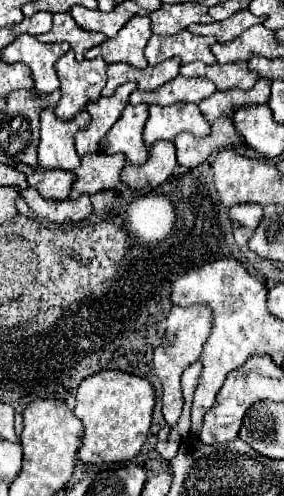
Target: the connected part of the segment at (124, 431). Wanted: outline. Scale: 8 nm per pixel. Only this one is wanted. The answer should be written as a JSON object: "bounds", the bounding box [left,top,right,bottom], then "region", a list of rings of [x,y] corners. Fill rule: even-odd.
{"bounds":[74,370,154,464],"region":[[[102,370],[80,382],[74,414],[84,422],[84,438],[78,448],[78,458],[86,464],[126,462],[134,458],[150,430],[154,388],[148,380],[122,370]]]}

